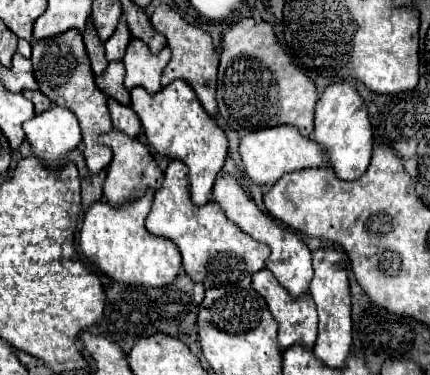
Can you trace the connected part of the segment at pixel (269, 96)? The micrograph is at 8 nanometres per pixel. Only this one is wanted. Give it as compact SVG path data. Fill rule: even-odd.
M244 18L234 24L222 38L218 76L218 112L238 134L256 132L280 124L296 126L302 136L312 134L314 104L318 100L316 86L284 54L270 24L254 22L252 18Z

